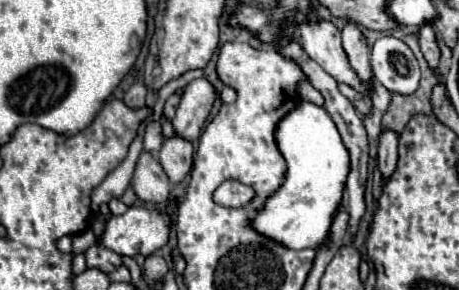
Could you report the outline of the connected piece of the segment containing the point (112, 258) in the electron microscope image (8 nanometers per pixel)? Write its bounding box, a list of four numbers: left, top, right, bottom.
[85,244,121,274]

